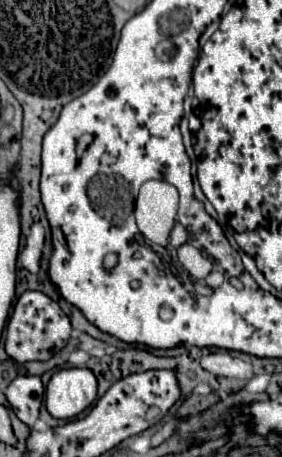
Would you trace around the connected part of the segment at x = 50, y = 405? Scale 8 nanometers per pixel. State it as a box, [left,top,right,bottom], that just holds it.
[45,368,97,418]

